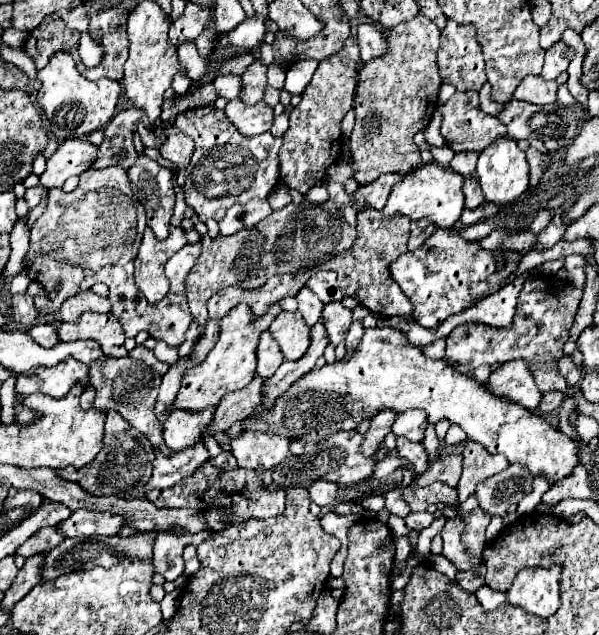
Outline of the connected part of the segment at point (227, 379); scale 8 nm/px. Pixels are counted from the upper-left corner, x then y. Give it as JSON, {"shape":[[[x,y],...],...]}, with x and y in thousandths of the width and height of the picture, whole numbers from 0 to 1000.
{"shape":[[[401,477],[391,487],[384,487],[367,502],[367,534],[364,534],[364,540],[357,543],[357,550],[347,556],[347,562],[334,575],[321,578],[321,584],[314,584],[314,591],[307,591],[304,609],[297,616],[297,625],[287,638],[287,644],[337,647],[344,641],[364,638],[364,631],[377,619],[411,609],[427,587],[431,534],[441,521],[447,521],[451,509],[461,502],[461,496],[467,490],[471,490],[467,480],[461,480],[461,477],[451,480],[441,496],[427,496],[411,477]]]}

